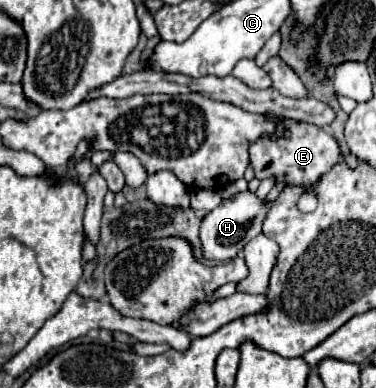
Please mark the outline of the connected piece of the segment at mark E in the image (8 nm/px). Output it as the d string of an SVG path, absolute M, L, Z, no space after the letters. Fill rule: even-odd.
M266 113L268 119L272 119L276 125L282 125L282 135L272 137L264 135L258 141L250 143L248 155L250 155L250 165L254 169L256 179L268 179L274 177L276 183L286 183L288 187L302 187L304 193L298 197L296 207L304 213L314 211L318 205L318 197L314 193L314 185L320 181L324 173L328 173L336 163L340 163L340 147L334 135L330 135L326 129L316 127L312 123L302 123L302 121L292 121L292 119L282 119L278 115ZM284 131L290 131L290 137L284 135Z

